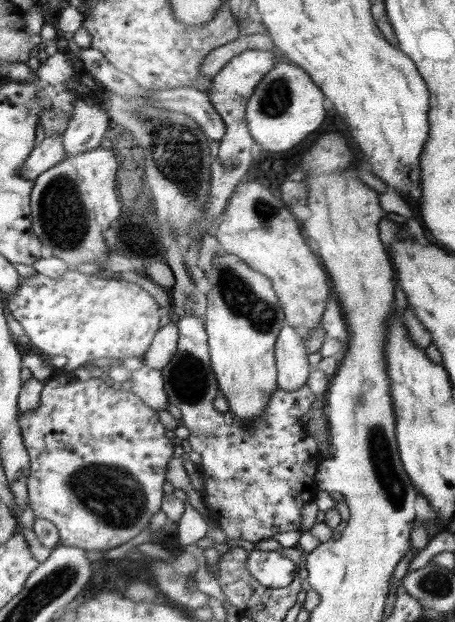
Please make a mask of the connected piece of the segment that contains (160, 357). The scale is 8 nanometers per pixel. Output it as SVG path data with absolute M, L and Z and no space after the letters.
M167 324L155 333L152 344L149 350L143 356L145 365L154 368L155 370L163 371L170 364L175 351L177 351L178 342L178 327L177 324Z

